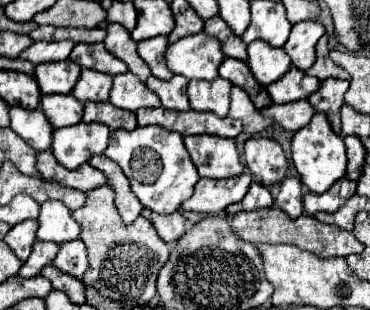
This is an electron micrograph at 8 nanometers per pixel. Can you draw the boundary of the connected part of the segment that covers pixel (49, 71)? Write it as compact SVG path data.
M71 59L57 63L39 63L35 67L35 79L41 87L41 93L71 93L79 79L79 73L81 67Z

